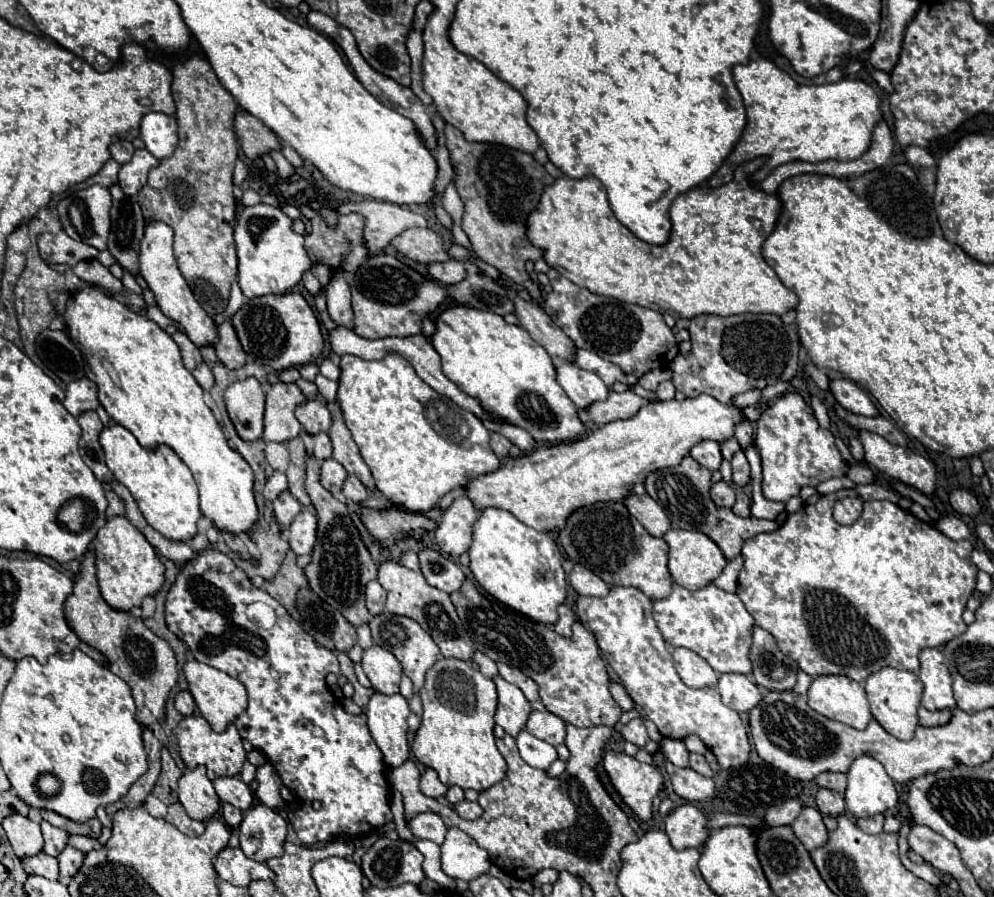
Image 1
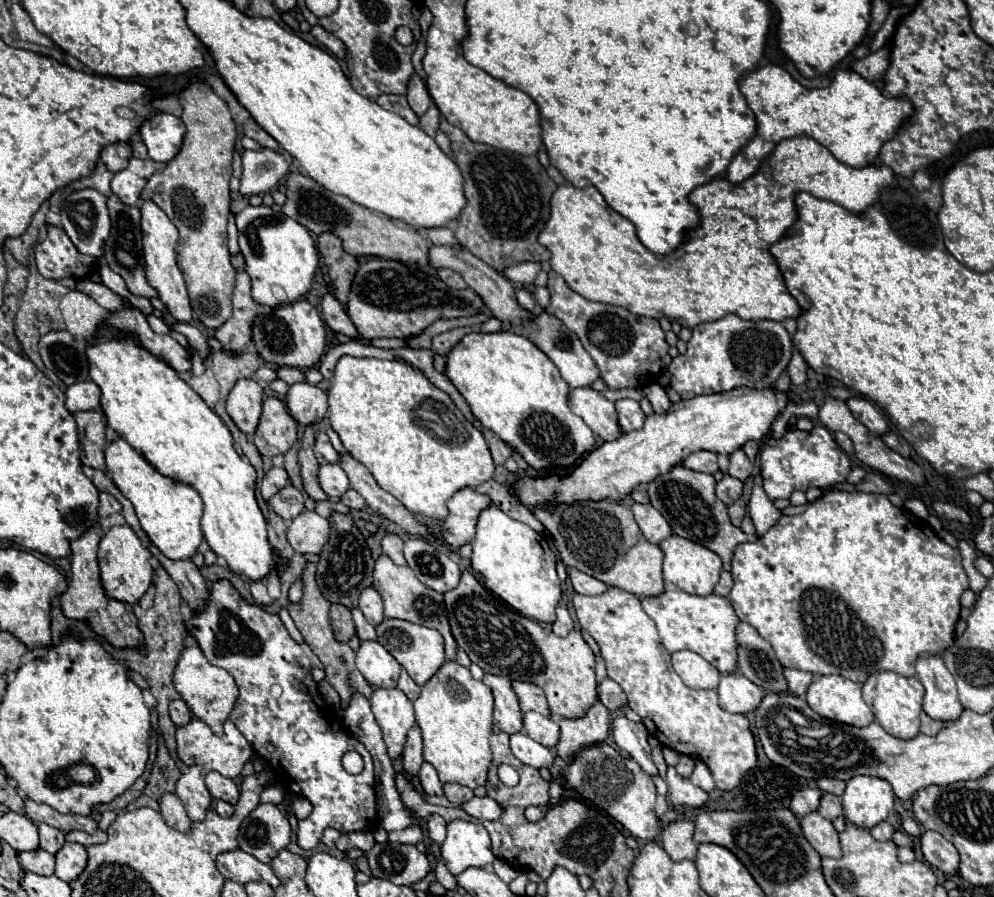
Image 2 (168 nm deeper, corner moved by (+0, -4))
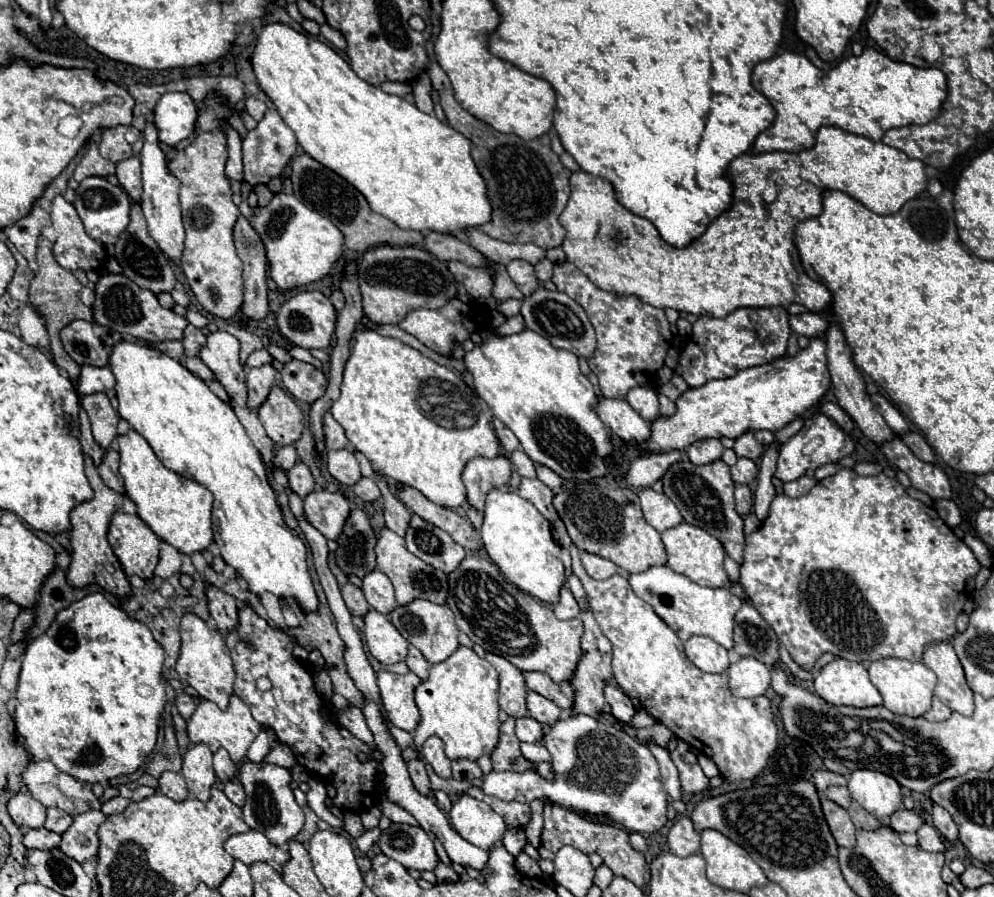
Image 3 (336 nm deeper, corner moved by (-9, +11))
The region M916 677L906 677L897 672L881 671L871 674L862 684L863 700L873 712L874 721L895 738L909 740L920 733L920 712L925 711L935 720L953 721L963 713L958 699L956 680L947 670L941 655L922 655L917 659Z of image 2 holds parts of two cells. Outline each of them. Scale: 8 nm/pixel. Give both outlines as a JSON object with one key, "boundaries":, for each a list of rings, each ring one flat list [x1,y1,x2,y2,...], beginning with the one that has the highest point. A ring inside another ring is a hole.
{"boundaries":[[[922,655,915,669,916,677,925,688,922,711,943,723,959,719,964,709,958,699,956,680,941,655]],[[881,671,871,674,862,684,863,700,873,712,874,721,895,738,909,740,920,733,920,712,922,712,925,688,918,677,906,677,897,672]]]}

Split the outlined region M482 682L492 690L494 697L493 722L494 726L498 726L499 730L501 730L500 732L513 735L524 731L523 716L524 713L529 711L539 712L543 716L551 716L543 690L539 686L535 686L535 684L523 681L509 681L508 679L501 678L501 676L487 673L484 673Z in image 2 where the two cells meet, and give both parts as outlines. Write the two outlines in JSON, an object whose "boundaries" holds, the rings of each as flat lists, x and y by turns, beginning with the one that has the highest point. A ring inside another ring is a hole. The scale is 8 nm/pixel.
{"boundaries":[[[484,673,482,682,491,688,494,697,494,726,498,726,500,732,510,735,524,731,524,713,512,688,512,681]],[[512,681,512,688,523,713,535,711,543,716,551,716,547,699,539,686,523,681]]]}

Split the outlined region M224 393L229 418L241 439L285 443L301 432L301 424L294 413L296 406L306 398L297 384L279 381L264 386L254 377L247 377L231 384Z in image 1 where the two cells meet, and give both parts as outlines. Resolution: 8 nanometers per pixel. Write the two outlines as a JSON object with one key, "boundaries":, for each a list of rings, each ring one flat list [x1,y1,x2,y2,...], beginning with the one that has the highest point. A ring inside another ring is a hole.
{"boundaries":[[[254,377,238,380,224,392,231,422,241,439,262,439,266,393,264,384]],[[295,383,265,384,266,402,262,439,266,442,285,443,301,432,295,408,306,399]]]}

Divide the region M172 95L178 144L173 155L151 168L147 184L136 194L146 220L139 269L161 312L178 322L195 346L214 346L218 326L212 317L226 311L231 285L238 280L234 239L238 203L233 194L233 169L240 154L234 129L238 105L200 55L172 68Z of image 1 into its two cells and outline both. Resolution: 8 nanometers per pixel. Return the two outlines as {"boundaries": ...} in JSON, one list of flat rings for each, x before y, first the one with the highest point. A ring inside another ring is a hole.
{"boundaries":[[[192,55,172,68,172,95,178,125,178,144,173,155,151,168,147,184,136,194,146,221,162,220,174,230,174,256,179,271,191,288,195,300,209,316,225,312,231,285,238,280,238,257,234,239,236,209,233,169,238,158,239,143,234,129,238,105,233,95,218,80,205,56]],[[150,220,145,223,144,235,140,242,139,269,141,276,149,285,148,288,155,295,156,306,167,318,178,322,185,329,186,336,195,346,214,346,217,343,218,326,212,316,209,316,195,300,191,288,179,271,174,256,174,230,162,220]]]}

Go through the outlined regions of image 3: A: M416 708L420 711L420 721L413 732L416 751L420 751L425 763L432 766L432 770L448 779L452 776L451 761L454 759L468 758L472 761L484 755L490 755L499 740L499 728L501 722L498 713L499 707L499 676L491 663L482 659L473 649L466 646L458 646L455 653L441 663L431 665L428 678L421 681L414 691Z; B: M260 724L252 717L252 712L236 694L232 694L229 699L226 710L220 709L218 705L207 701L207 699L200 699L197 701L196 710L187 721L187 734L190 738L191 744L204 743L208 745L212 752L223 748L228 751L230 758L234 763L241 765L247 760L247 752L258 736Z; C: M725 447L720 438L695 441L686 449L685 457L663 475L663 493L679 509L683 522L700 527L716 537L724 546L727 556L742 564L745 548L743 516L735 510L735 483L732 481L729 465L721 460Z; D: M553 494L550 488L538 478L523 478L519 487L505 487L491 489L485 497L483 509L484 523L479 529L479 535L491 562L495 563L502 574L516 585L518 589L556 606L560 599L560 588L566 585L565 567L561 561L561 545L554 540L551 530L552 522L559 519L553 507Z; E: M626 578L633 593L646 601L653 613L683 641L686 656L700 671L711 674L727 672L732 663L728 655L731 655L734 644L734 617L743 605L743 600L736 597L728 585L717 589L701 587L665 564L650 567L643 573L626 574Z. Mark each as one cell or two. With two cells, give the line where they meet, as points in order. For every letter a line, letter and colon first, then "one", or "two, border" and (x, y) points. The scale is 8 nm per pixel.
A: two, border (420, 750), (421, 745), (432, 734), (435, 734), (443, 742), (444, 753), (451, 760)
B: one
C: two, border (685, 457), (694, 464), (706, 464), (714, 460), (720, 460)
D: two, border (507, 488), (526, 498), (551, 523)
E: two, border (683, 642), (694, 634), (702, 634), (713, 638), (730, 652)

